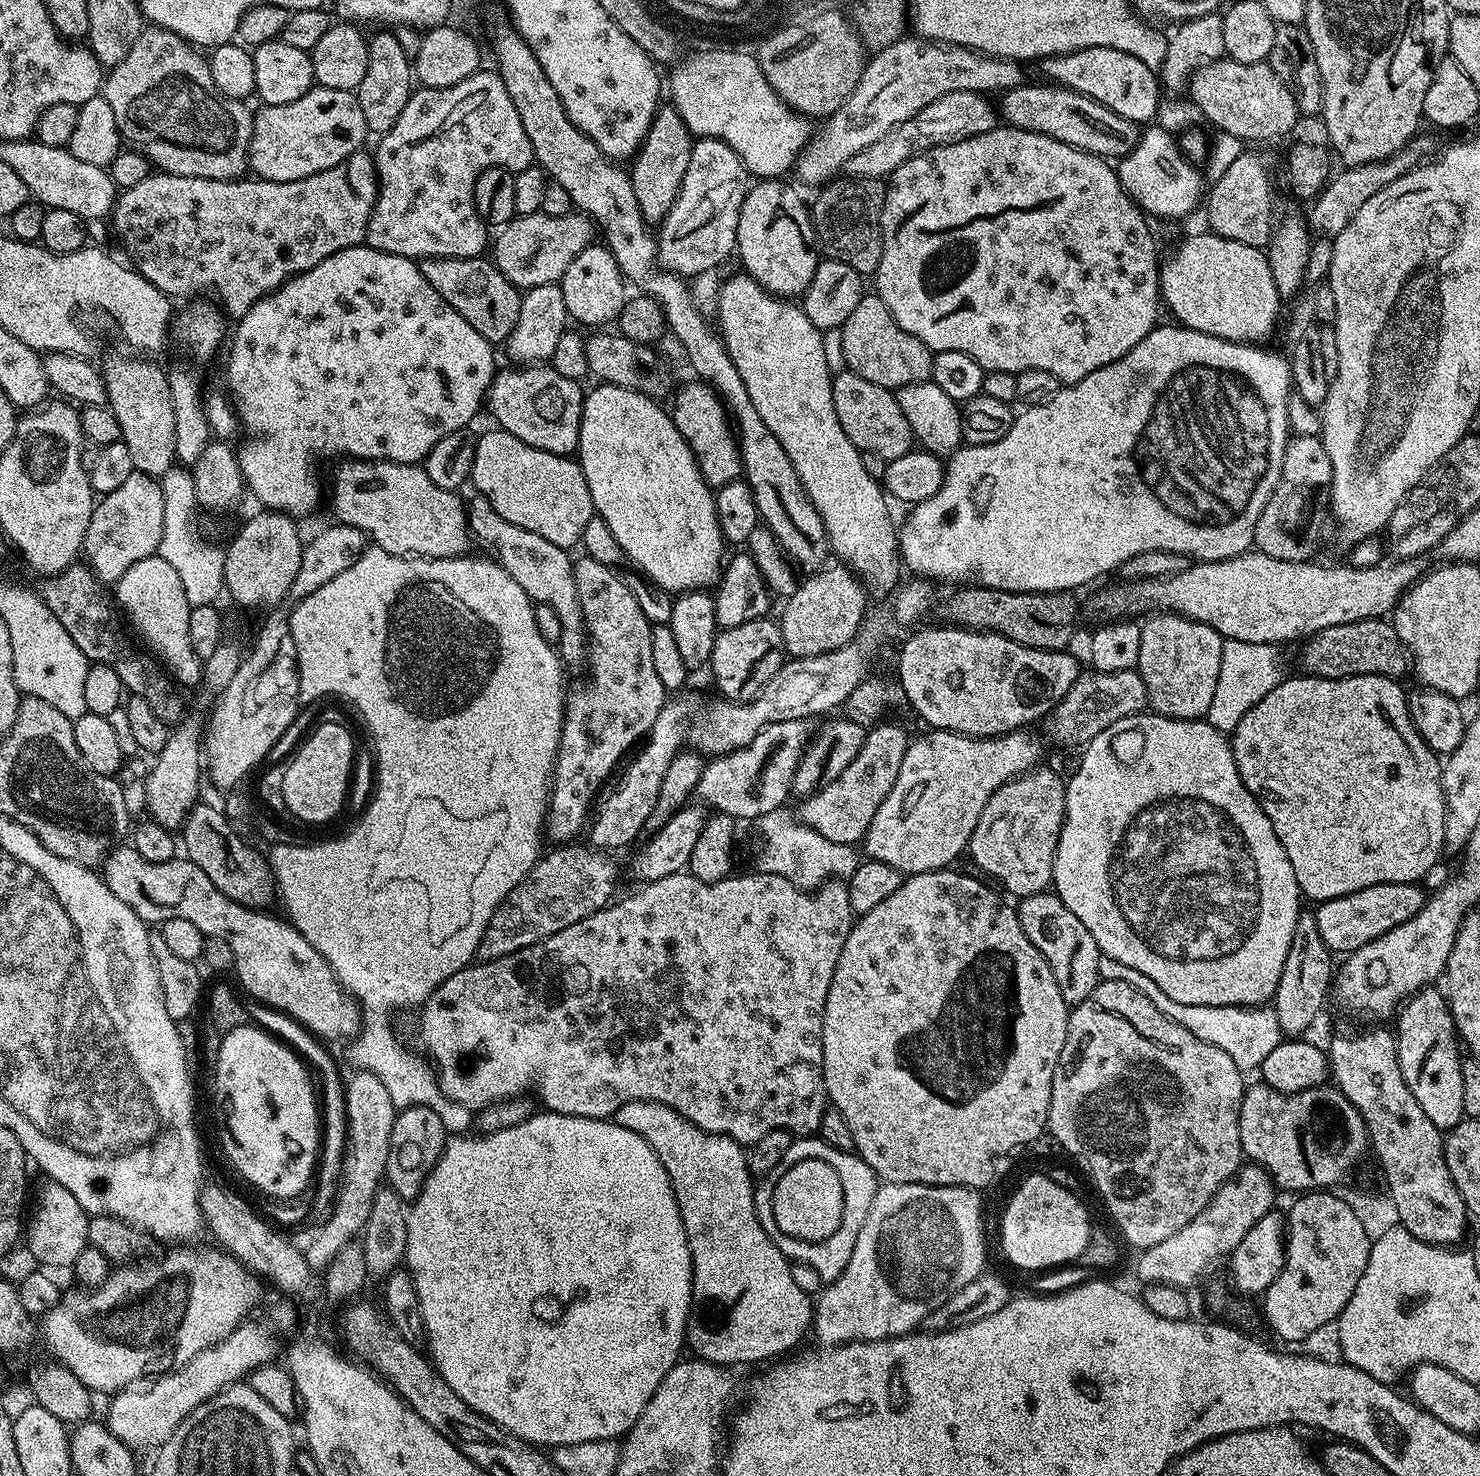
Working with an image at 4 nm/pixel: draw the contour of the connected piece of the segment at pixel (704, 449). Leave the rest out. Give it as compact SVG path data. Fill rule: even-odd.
M695 383L686 385L681 390L680 397L678 392L675 397L676 405L671 405L670 415L674 426L678 426L678 434L682 434L682 438L690 446L702 478L708 483L709 488L715 490L726 486L726 482L741 479L744 463L740 457L734 425L719 394L706 383Z

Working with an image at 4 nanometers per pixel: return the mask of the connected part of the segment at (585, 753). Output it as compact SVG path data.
M587 554L581 555L581 560L577 559L575 563L573 563L572 569L574 570L574 586L578 586L578 602L582 606L584 625L588 631L588 658L586 661L586 668L587 671L592 671L592 677L589 678L588 684L576 684L573 688L571 685L566 692L566 699L564 702L564 724L560 728L560 745L556 751L556 767L550 785L550 799L546 813L547 835L549 832L549 834L556 839L556 842L571 841L573 839L571 836L574 835L583 824L585 827L586 817L589 815L590 809L593 807L594 801L597 799L596 791L599 790L600 783L611 774L612 767L614 767L620 759L622 759L621 761L625 759L624 751L626 751L636 739L639 741L641 738L647 737L648 733L651 732L652 727L654 726L654 722L658 718L658 714L664 708L666 703L666 693L661 680L658 679L657 672L654 670L654 654L650 651L650 634L652 633L653 624L648 621L646 614L642 614L642 609L638 607L638 602L634 599L634 594L630 594L630 590L626 590L626 586L622 586L622 582L618 582L618 578L614 578L614 574L610 574L610 570L606 570L606 566L602 566L602 562L594 562L594 558L590 558Z

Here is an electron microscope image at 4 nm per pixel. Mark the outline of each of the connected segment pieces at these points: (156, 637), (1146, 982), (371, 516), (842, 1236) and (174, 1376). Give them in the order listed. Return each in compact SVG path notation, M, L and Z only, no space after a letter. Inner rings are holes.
M157 554L134 562L134 566L130 566L130 570L126 570L126 574L116 581L114 600L127 623L136 627L135 635L141 641L145 640L143 643L151 649L177 685L196 686L201 683L202 661L194 646L190 646L190 614L193 605L186 598L186 590L182 590L178 570L174 570L166 558Z
M1101 956L1098 962L1101 980L1113 980L1114 982L1126 982L1134 986L1162 1014L1169 1016L1174 1022L1186 1026L1190 1034L1195 1034L1197 1038L1202 1038L1202 1042L1210 1042L1210 1046L1218 1046L1218 1050L1230 1054L1234 1058L1234 1066L1238 1066L1241 1072L1248 1074L1250 1070L1259 1069L1260 1063L1278 1046L1282 1039L1282 1033L1278 1026L1278 1018L1275 1011L1268 1006L1186 1006L1186 1002L1174 1002L1174 998L1168 997L1153 980L1146 978L1146 974L1138 974L1138 970L1130 970L1130 966L1122 966L1122 962L1114 962L1109 956Z
M389 460L339 461L332 476L332 512L339 523L357 527L365 533L375 547L395 556L412 558L450 558L463 556L473 547L474 541L468 531L468 510L465 501L459 500L450 488L434 486L420 464L395 464Z
M796 1138L793 1139L792 1145L786 1149L784 1156L778 1159L777 1165L766 1173L762 1180L763 1182L757 1183L754 1188L756 1213L762 1222L762 1230L766 1230L766 1234L770 1234L774 1246L778 1246L778 1250L782 1250L782 1254L787 1256L789 1261L814 1266L814 1270L818 1270L821 1281L837 1280L842 1274L842 1270L846 1270L846 1262L850 1262L850 1254L854 1254L854 1242L858 1242L858 1230L862 1230L862 1222L870 1210L870 1202L874 1202L874 1194L878 1187L876 1172L870 1170L870 1166L866 1166L864 1159L857 1156L855 1151L843 1152L819 1138ZM803 1159L817 1159L826 1162L838 1174L839 1181L842 1182L845 1199L842 1222L839 1223L838 1230L835 1230L834 1234L824 1241L799 1240L796 1237L791 1237L790 1234L780 1232L774 1220L774 1212L771 1210L771 1199L774 1197L775 1184L786 1170L794 1166L796 1162L802 1162Z
M239 1324L229 1336L222 1338L222 1342L202 1350L202 1354L194 1354L194 1358L181 1368L147 1380L135 1380L115 1393L108 1404L108 1429L131 1450L159 1449L202 1402L214 1398L214 1394L232 1384L241 1383L262 1365L273 1363L277 1359L275 1356L276 1336L266 1325Z

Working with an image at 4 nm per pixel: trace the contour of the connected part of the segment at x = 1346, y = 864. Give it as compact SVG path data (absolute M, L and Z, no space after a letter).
M1311 674L1289 675L1281 680L1258 706L1254 706L1238 722L1238 726L1230 733L1230 743L1234 754L1234 766L1238 766L1238 774L1259 800L1266 818L1270 818L1270 826L1274 826L1274 834L1278 834L1278 842L1286 850L1290 858L1290 866L1294 866L1294 878L1298 878L1301 897L1312 899L1312 902L1342 898L1351 892L1362 890L1366 886L1378 886L1390 882L1414 884L1425 879L1430 870L1441 859L1440 852L1445 851L1444 843L1444 794L1443 782L1439 780L1434 784L1432 780L1424 778L1416 764L1412 762L1406 746L1396 734L1396 728L1390 726L1390 720L1382 720L1382 704L1402 706L1402 697L1406 695L1405 689L1400 689L1401 681L1390 676L1351 676L1341 680L1331 680Z

